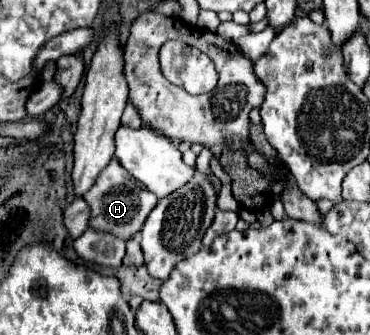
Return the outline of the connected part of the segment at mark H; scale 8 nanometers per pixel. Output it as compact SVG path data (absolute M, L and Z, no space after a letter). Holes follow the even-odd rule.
M116 157L98 175L92 189L84 195L84 201L90 205L90 221L88 221L90 229L100 229L104 233L116 233L116 237L124 237L124 241L128 241L136 233L140 233L148 213L158 205L158 199L154 197L154 193L144 189L144 185L140 185L140 181L136 181L120 165L120 161L116 161ZM140 217L144 217L144 219L140 219Z

